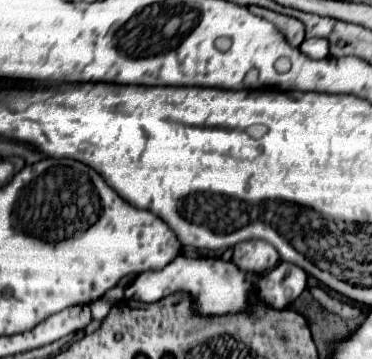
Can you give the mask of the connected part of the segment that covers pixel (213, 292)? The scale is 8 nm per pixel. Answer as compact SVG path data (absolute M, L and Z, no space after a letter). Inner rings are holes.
M182 253L177 255L168 265L158 271L146 271L137 276L137 278L124 290L124 298L136 299L144 303L153 303L161 300L168 295L173 295L175 291L185 291L193 297L193 311L199 317L221 317L221 315L239 315L239 313L251 313L251 295L263 303L269 309L283 311L287 305L292 303L306 289L308 275L300 267L289 263L289 271L295 269L293 279L289 281L289 299L286 303L276 303L267 301L255 285L249 283L247 273L241 271L233 261L223 261L216 257L198 257L193 259L185 257Z

